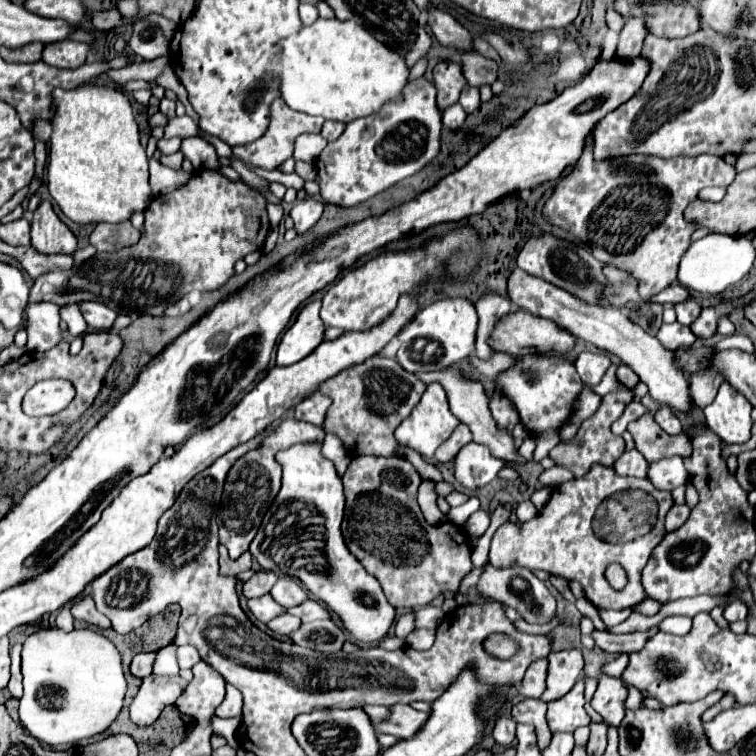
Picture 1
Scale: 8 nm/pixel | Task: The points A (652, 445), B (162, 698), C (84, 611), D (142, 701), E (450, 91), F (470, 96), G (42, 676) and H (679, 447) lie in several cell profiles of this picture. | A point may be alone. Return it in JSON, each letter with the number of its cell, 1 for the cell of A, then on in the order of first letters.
{"A":1,"B":2,"C":3,"D":2,"E":4,"F":5,"G":6,"H":1}

